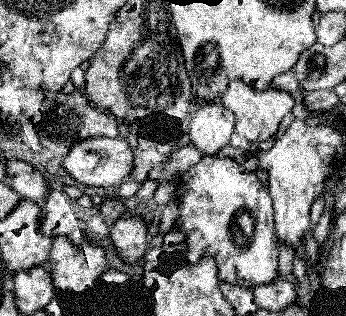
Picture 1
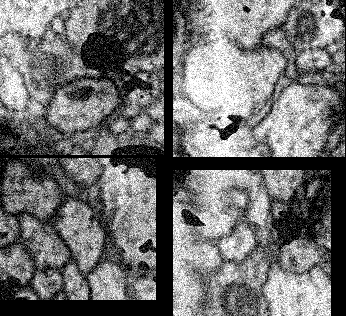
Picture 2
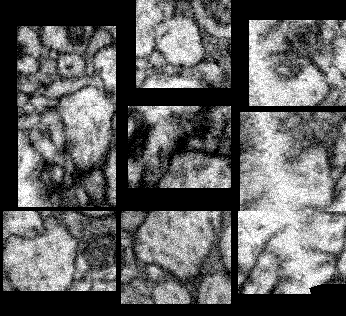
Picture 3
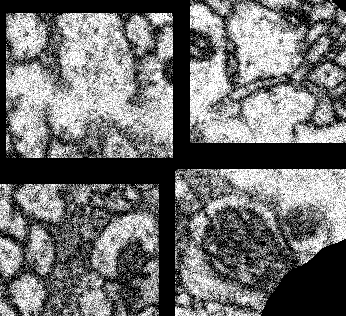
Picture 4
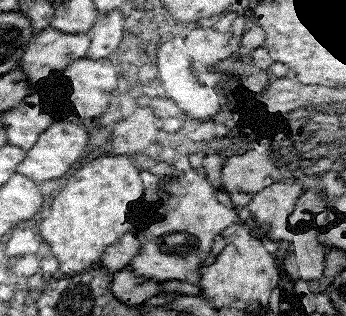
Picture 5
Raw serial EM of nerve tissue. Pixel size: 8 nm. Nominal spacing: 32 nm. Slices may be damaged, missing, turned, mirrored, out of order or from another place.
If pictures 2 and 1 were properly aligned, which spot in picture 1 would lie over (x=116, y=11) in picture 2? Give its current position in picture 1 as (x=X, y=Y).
(x=136, y=58)

